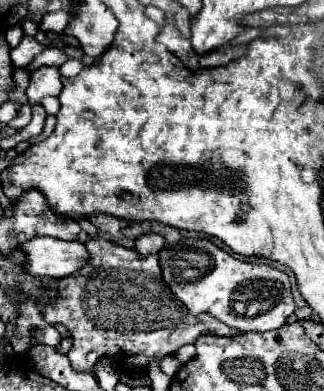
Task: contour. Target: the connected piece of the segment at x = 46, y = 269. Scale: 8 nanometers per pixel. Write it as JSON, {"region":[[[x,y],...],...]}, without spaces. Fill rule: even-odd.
{"region":[[[36,236],[20,244],[20,250],[26,254],[26,262],[22,264],[24,272],[30,272],[32,276],[70,276],[88,260],[84,244],[50,236]]]}

